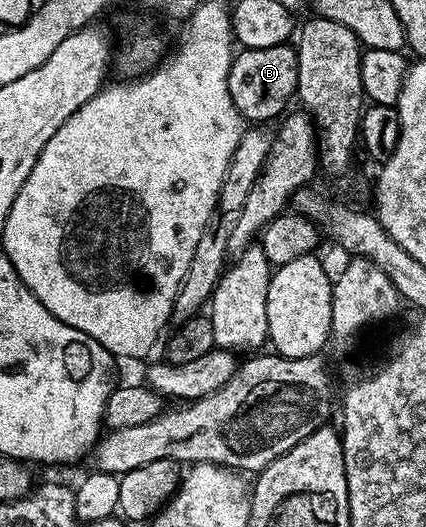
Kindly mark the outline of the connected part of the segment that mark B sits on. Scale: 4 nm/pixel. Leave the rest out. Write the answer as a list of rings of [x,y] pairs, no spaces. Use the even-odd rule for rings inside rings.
[[[286,42],[266,48],[241,48],[233,57],[233,65],[229,67],[227,86],[231,102],[235,102],[235,110],[239,110],[247,122],[261,126],[264,120],[276,121],[290,107],[289,99],[292,101],[297,91],[296,47]]]

